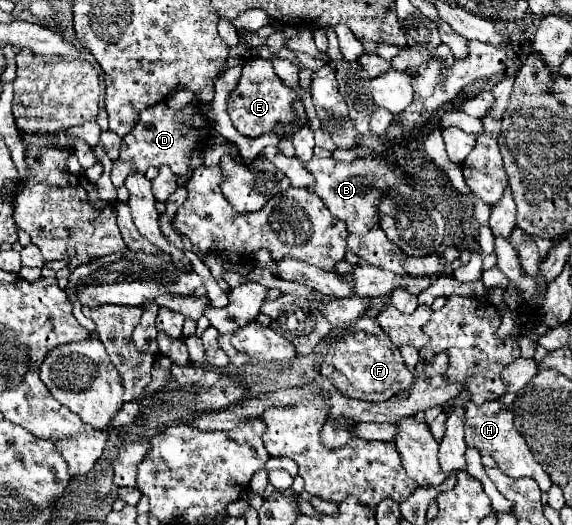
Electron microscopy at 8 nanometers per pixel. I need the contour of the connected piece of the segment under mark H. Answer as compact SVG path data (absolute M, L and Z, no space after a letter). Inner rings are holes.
M469 401L467 409L465 409L463 425L465 425L467 447L477 449L481 455L491 455L505 475L509 475L513 479L531 477L539 483L543 493L547 493L551 489L551 479L547 477L543 467L535 461L531 449L527 447L527 443L523 441L523 437L519 435L519 431L513 425L513 413L509 409L505 409L499 401L489 401L489 403L483 403L479 407Z

